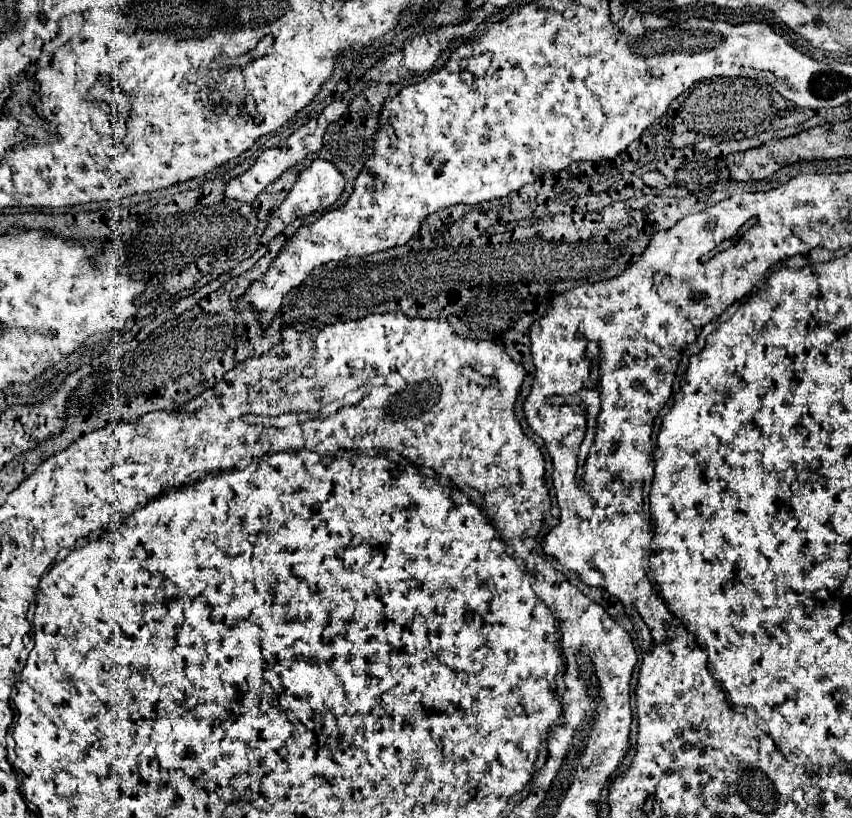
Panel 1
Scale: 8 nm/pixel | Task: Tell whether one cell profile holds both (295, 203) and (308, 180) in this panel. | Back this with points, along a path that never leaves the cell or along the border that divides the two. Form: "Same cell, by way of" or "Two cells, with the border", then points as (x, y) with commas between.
Same cell, by way of (306, 193)

